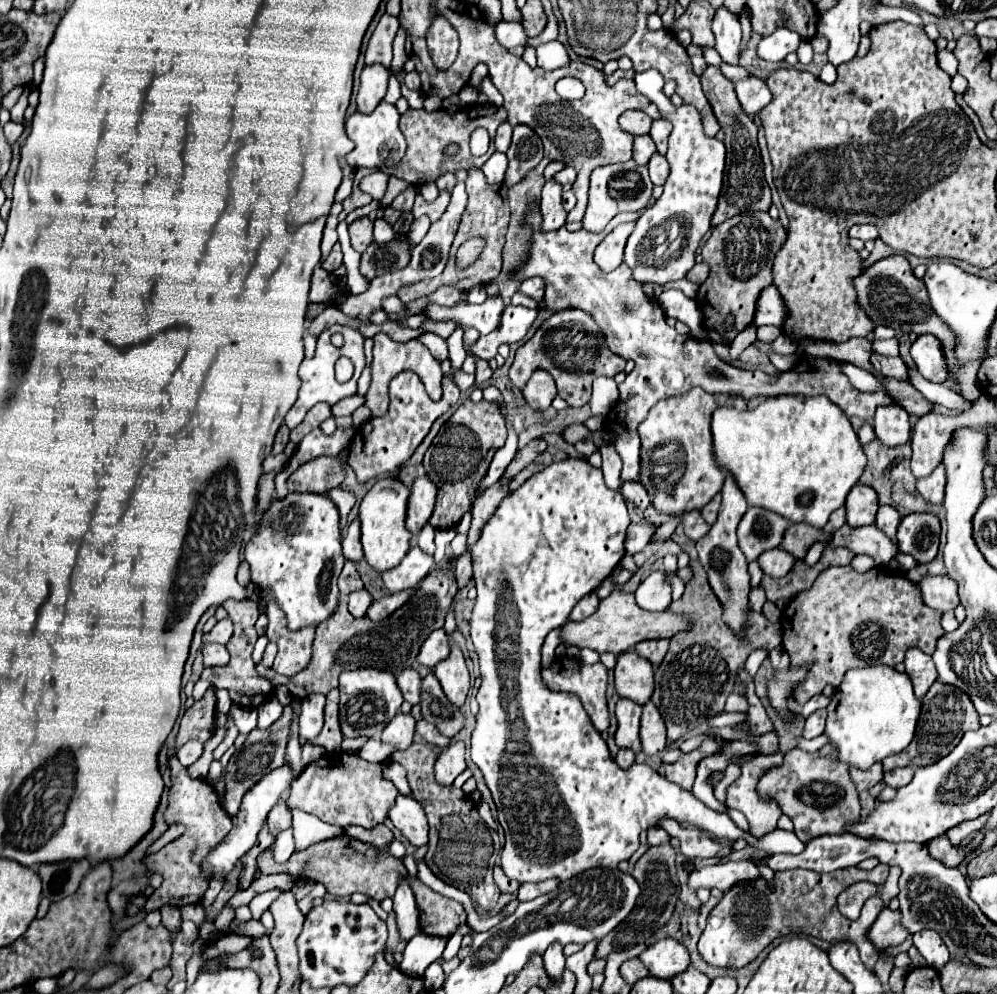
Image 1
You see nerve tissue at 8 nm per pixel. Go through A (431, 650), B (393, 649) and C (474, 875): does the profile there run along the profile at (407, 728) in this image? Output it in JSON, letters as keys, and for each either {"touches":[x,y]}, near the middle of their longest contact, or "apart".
{"A":"apart","B":"apart","C":{"touches":[404,749]}}

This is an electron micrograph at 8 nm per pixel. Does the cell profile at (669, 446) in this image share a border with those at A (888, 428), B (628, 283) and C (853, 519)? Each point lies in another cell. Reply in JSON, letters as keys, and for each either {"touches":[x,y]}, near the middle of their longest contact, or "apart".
{"A":"apart","B":{"touches":[666,398]},"C":"apart"}

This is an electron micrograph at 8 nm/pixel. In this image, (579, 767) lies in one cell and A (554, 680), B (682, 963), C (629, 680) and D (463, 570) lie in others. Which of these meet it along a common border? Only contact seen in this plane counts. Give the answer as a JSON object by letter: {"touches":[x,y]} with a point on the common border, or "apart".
{"A":{"touches":[575,696]},"B":"apart","C":"apart","D":{"touches":[471,560]}}

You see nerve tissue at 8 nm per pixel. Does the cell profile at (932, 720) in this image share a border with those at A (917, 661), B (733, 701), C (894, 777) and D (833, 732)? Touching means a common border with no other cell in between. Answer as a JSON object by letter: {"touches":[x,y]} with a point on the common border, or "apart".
{"A":{"touches":[928,688]},"B":"apart","C":{"touches":[900,766]},"D":{"touches":[912,738]}}

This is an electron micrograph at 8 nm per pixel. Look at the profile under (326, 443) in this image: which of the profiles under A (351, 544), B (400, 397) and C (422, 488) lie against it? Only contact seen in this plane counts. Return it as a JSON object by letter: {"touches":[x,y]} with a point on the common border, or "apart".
{"A":"apart","B":{"touches":[351,437]},"C":"apart"}

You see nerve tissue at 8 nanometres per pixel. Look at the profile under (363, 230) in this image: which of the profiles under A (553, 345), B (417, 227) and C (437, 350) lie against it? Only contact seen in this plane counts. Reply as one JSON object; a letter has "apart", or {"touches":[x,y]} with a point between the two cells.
{"A":"apart","B":"apart","C":"apart"}

